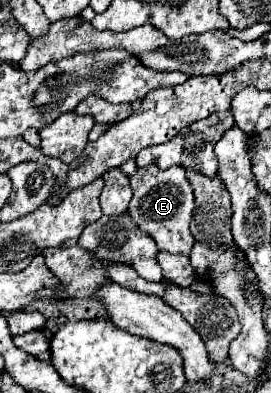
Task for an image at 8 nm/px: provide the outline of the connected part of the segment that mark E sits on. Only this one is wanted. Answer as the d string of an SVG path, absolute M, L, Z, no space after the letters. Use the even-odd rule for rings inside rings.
M143 167L131 177L133 199L129 203L129 215L133 223L147 235L153 237L159 251L173 255L189 255L195 239L189 231L191 215L195 209L195 195L191 183L181 167L169 167L161 171L159 167Z

